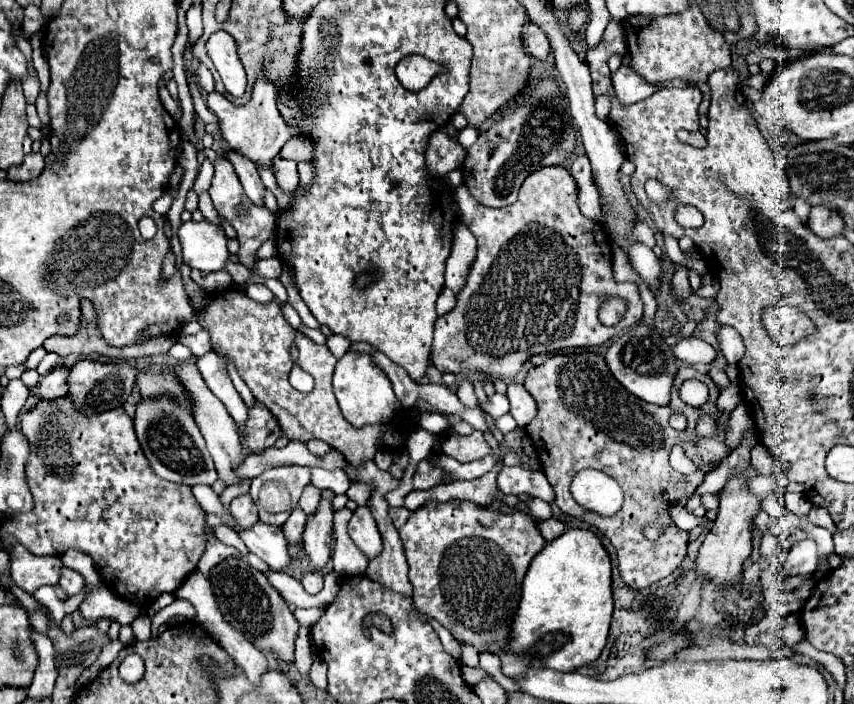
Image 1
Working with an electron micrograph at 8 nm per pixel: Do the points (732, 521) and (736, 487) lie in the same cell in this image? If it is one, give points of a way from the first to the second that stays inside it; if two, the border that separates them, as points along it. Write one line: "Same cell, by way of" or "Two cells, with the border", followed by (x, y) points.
Same cell, by way of (731, 504)

